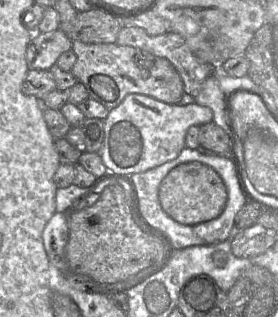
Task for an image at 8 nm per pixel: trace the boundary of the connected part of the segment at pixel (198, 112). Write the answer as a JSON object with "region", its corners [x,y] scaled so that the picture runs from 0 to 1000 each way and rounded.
{"region":[[[475,293],[403,347],[374,375],[374,448],[356,489],[388,539],[428,546],[511,546],[629,502],[669,464],[665,429],[694,394],[730,394],[766,382],[766,353],[709,325],[647,331],[604,328],[529,300]]]}

